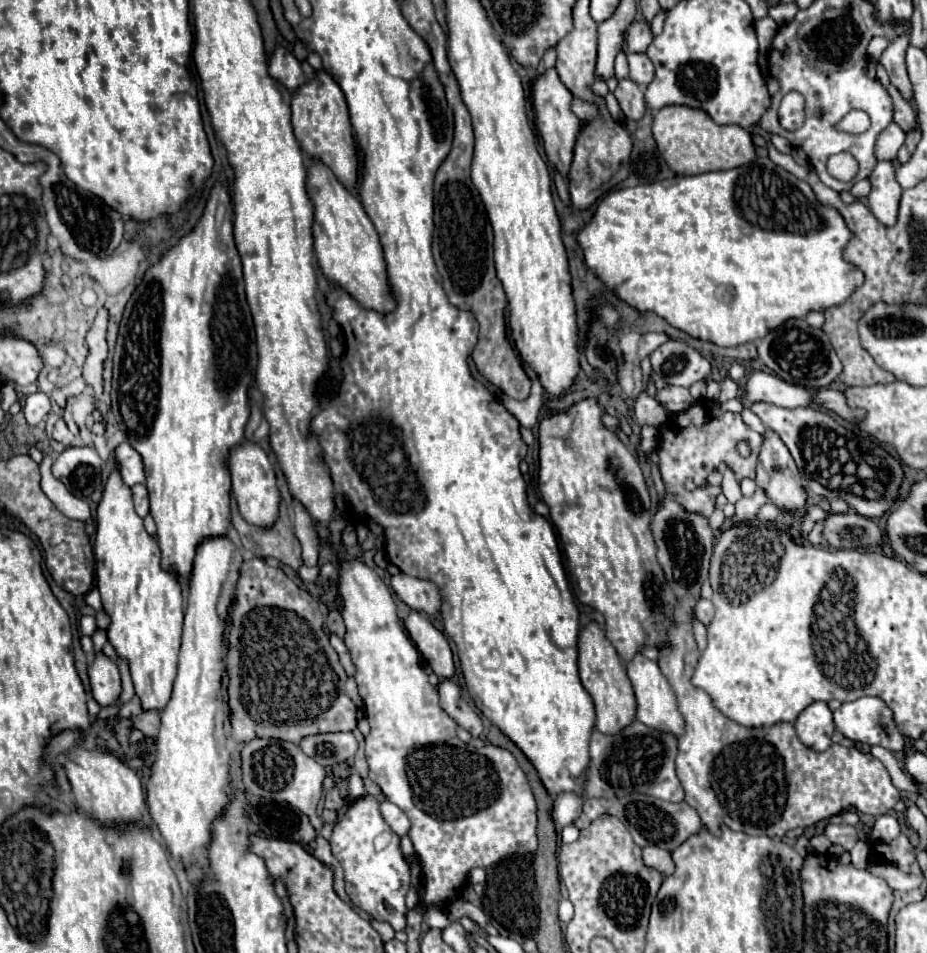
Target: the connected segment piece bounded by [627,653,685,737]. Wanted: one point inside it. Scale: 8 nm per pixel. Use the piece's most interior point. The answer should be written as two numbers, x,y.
656,707

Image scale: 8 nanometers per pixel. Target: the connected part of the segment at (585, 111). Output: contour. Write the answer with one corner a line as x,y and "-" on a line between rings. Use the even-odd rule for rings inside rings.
573,99
571,111
573,111
581,121
589,121
589,119
593,119
593,117
597,115
595,105
591,105
591,103
587,103
587,101
581,101
581,99

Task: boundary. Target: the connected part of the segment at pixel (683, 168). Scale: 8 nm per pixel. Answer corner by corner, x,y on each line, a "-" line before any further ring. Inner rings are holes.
683,105
663,107
653,119
653,137
659,155
675,175
699,175
707,171
735,169
755,159
751,133
737,125
717,125
701,109

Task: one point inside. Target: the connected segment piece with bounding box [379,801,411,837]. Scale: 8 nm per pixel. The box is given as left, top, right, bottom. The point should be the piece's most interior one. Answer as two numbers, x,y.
394,817

